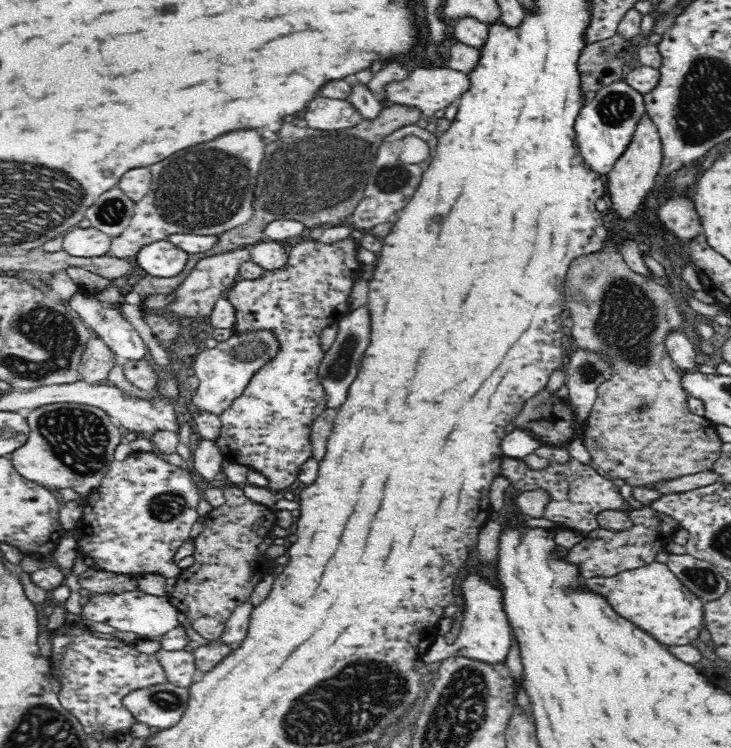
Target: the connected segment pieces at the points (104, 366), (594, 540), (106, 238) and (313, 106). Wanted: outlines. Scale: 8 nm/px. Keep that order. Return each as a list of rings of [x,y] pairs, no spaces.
[[[91,338],[86,343],[81,363],[78,367],[81,380],[90,384],[97,384],[108,378],[112,367],[119,361],[107,344],[99,338]]]
[[[645,506],[643,509],[630,508],[627,512],[632,522],[630,528],[614,532],[598,527],[563,553],[565,560],[578,567],[579,578],[616,576],[621,572],[646,566],[656,560],[656,554],[666,551],[666,541],[671,540],[674,532],[682,527],[671,516],[658,512],[650,506]]]
[[[93,227],[88,229],[76,228],[63,236],[63,252],[76,257],[98,257],[108,255],[112,237]]]
[[[314,98],[304,114],[306,126],[322,131],[352,128],[363,118],[358,109],[346,100]]]

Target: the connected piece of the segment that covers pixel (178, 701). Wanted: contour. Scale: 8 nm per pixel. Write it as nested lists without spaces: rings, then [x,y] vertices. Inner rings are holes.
[[[170,682],[130,692],[123,700],[134,718],[148,727],[172,728],[182,718],[189,700],[188,688]]]

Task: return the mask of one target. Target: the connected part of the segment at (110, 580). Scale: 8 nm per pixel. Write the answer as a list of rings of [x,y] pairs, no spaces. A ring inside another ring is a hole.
[[[96,568],[83,571],[77,578],[81,588],[86,588],[92,594],[119,593],[133,591],[138,588],[136,576],[108,572]]]

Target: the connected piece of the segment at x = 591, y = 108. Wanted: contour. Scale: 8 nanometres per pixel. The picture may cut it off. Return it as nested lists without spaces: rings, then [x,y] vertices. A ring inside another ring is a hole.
[[[620,79],[599,88],[596,96],[581,108],[574,125],[575,141],[586,164],[600,175],[608,174],[628,148],[642,116],[647,116],[643,94],[635,91],[626,81]]]

